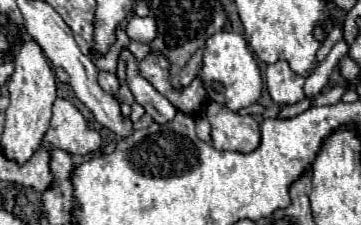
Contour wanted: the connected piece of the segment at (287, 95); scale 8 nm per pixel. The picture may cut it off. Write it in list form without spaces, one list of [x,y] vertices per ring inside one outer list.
[[[285,60],[269,64],[265,70],[265,84],[277,104],[295,104],[305,98],[305,76],[295,74]]]

